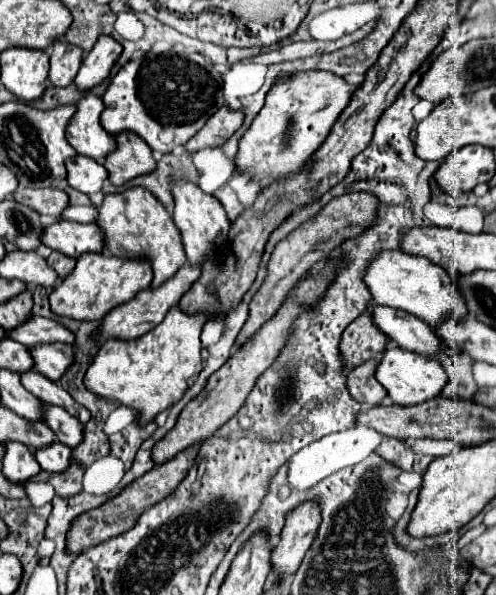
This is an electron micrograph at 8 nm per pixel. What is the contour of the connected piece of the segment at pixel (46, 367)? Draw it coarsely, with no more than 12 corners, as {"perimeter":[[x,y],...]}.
{"perimeter":[[69,344],[29,348],[37,372],[57,382],[75,364]]}

